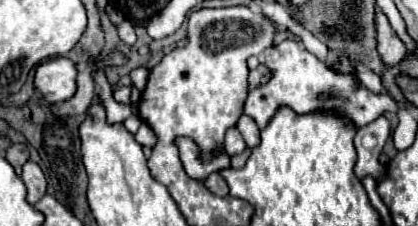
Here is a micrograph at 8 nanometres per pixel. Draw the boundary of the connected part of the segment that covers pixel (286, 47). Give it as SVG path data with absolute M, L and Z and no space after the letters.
M284 40L278 46L272 46L266 50L266 66L272 70L270 82L250 90L248 100L244 104L244 112L256 120L258 128L262 130L272 114L280 106L290 106L298 114L306 114L312 110L330 110L330 112L340 112L348 116L358 128L370 124L384 112L396 112L398 106L396 102L386 96L386 94L372 94L364 84L360 84L358 78L348 76L348 74L338 74L334 72L326 62L318 60L314 54L304 50L296 40Z

